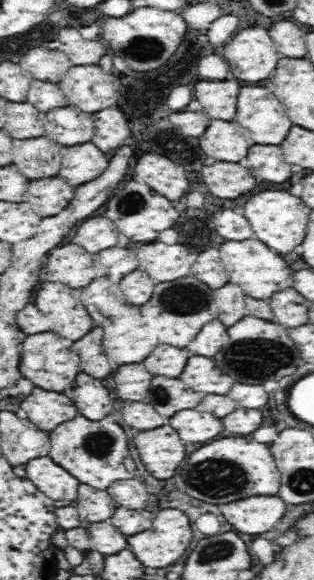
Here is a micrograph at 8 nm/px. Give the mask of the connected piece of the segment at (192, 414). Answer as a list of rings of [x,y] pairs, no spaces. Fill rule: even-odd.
[[[194,409],[178,410],[174,417],[167,420],[183,443],[205,442],[214,440],[224,430],[222,422],[213,414]]]

